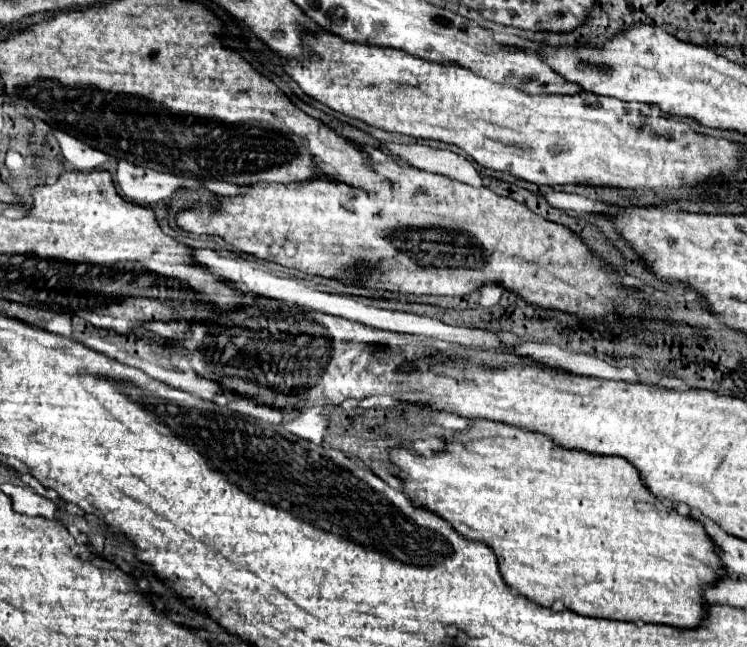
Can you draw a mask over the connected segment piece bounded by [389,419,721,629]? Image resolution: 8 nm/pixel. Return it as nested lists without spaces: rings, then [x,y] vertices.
[[[473,419],[471,425],[457,435],[445,439],[445,451],[435,453],[433,457],[421,457],[415,455],[407,449],[391,449],[389,451],[391,463],[397,467],[397,479],[403,483],[405,495],[413,501],[415,507],[433,511],[437,515],[443,515],[443,519],[465,539],[469,541],[481,541],[491,547],[491,551],[497,557],[499,571],[503,581],[515,589],[519,595],[543,605],[551,607],[555,601],[563,601],[567,609],[589,615],[589,617],[605,617],[605,619],[617,619],[617,621],[643,621],[643,623],[663,623],[663,625],[673,625],[673,627],[695,627],[703,621],[705,617],[705,597],[701,587],[707,583],[713,583],[719,579],[717,569],[721,569],[721,559],[715,555],[715,547],[711,537],[705,533],[703,523],[679,515],[675,509],[665,507],[659,499],[655,499],[647,487],[639,479],[639,471],[627,463],[621,457],[599,457],[599,455],[589,455],[585,451],[569,451],[557,447],[549,437],[523,431],[505,423],[497,421],[485,421],[485,419]]]

